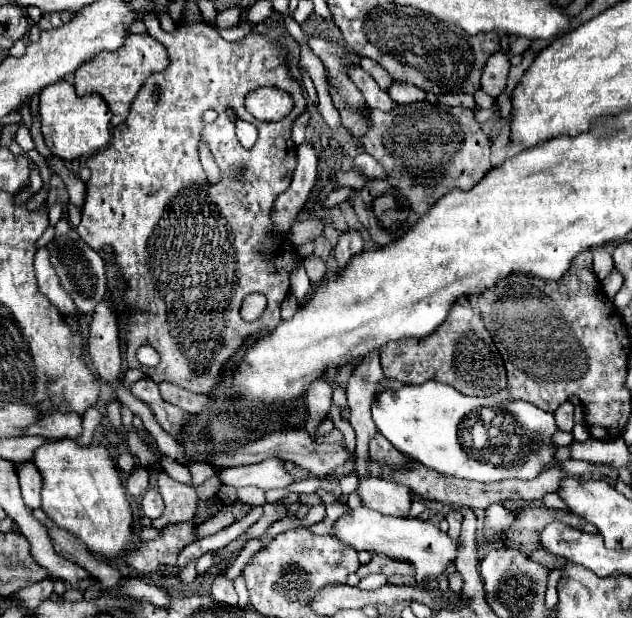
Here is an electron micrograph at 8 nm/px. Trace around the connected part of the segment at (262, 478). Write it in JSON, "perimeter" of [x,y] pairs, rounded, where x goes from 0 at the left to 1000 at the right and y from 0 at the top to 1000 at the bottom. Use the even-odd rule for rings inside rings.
{"perimeter":[[[437,739],[421,743],[415,749],[405,749],[405,752],[383,752],[383,756],[351,759],[345,765],[345,775],[351,778],[351,785],[361,782],[373,791],[389,788],[389,785],[402,785],[402,788],[411,788],[415,794],[456,788],[465,778],[462,769],[449,759],[449,746],[437,743]]]}

